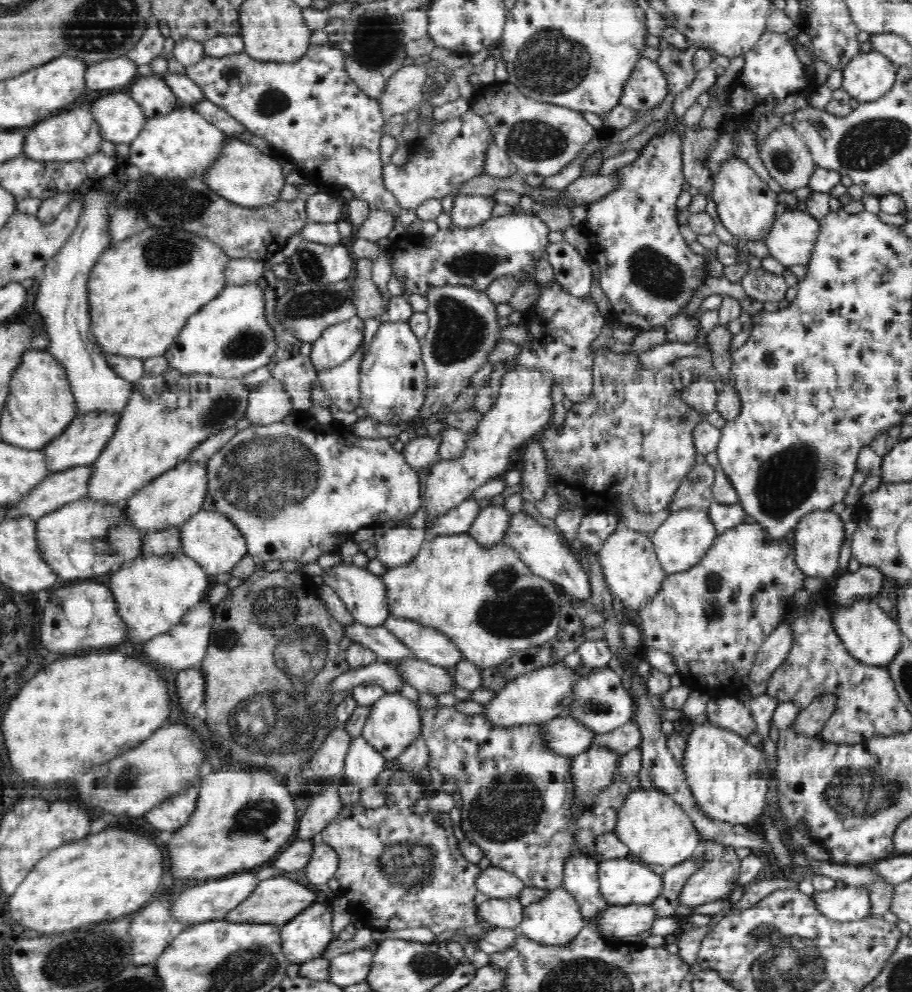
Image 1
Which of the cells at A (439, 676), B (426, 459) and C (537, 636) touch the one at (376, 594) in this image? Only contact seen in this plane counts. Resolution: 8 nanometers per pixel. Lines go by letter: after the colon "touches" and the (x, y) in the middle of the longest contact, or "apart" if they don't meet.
A: apart
B: apart
C: touches (387, 593)

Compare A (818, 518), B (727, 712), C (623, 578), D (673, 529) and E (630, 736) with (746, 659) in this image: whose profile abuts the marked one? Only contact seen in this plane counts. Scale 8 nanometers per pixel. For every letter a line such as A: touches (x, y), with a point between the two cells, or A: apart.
A: touches (799, 568)
B: touches (722, 696)
C: touches (654, 594)
D: touches (698, 562)
E: apart

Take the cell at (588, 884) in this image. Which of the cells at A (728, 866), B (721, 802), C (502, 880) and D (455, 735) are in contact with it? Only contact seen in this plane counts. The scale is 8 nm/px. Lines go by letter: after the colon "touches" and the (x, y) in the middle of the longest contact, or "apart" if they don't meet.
A: apart
B: apart
C: apart
D: touches (586, 855)

